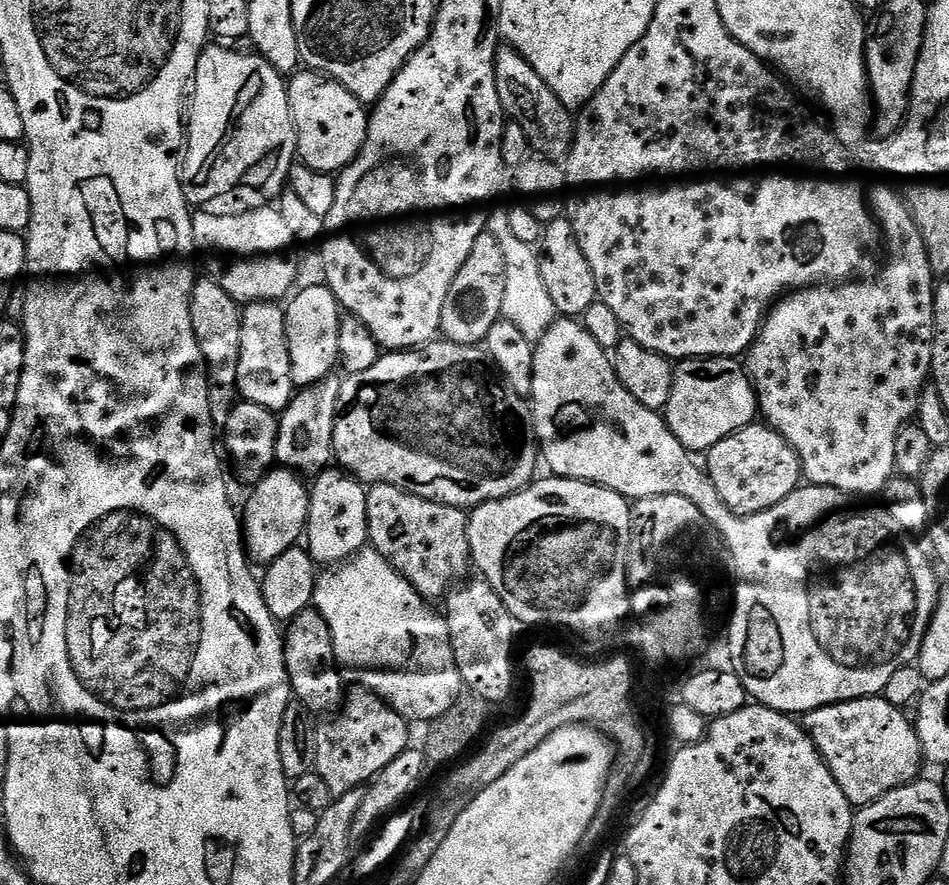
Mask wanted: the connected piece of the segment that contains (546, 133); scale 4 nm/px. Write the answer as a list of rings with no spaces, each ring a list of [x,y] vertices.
[[[507,46],[497,47],[494,78],[498,86],[498,98],[502,102],[505,113],[513,121],[524,125],[528,135],[528,143],[537,153],[548,158],[564,158],[572,150],[574,135],[574,116],[563,102],[542,82],[542,74],[534,70],[534,66],[514,49]]]

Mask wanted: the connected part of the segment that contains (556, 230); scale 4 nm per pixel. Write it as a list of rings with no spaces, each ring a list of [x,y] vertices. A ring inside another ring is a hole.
[[[571,219],[554,220],[545,227],[540,265],[542,282],[546,282],[546,290],[561,317],[583,318],[598,303],[594,270],[590,270],[590,262],[586,262],[586,254],[582,254]]]

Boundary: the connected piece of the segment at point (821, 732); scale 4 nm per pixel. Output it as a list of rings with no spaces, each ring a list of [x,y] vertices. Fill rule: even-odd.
[[[883,695],[844,700],[840,704],[827,704],[825,708],[803,713],[804,729],[816,743],[842,794],[846,794],[854,806],[873,804],[921,775],[920,763],[923,765],[926,760],[924,750],[915,723],[904,715]]]

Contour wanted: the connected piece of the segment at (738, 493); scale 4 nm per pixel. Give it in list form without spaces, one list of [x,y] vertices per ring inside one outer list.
[[[764,422],[747,424],[742,430],[730,434],[730,438],[718,442],[718,446],[714,446],[707,452],[706,460],[708,460],[708,465],[706,464],[708,477],[716,487],[715,499],[721,500],[724,503],[721,505],[736,516],[753,516],[770,510],[778,506],[778,502],[785,500],[802,484],[798,454],[788,445],[786,438],[782,438],[782,434],[778,434]]]

